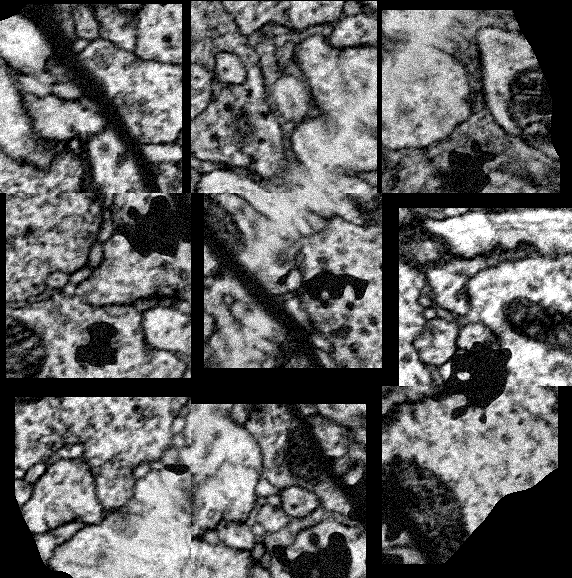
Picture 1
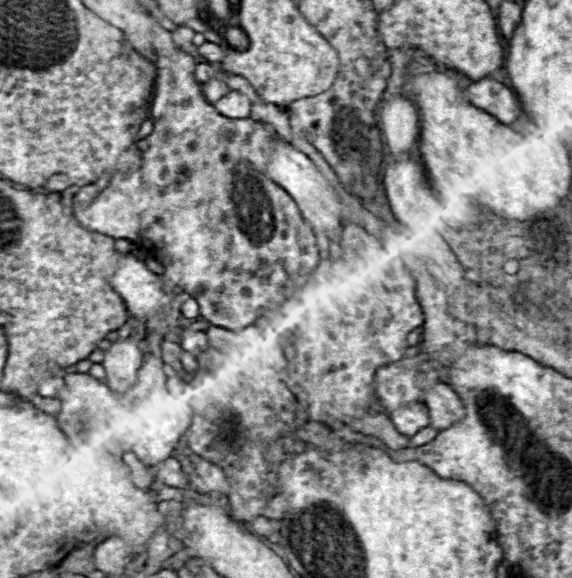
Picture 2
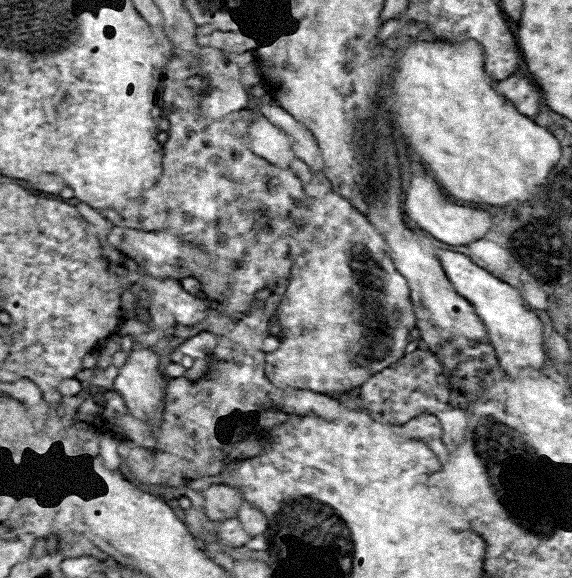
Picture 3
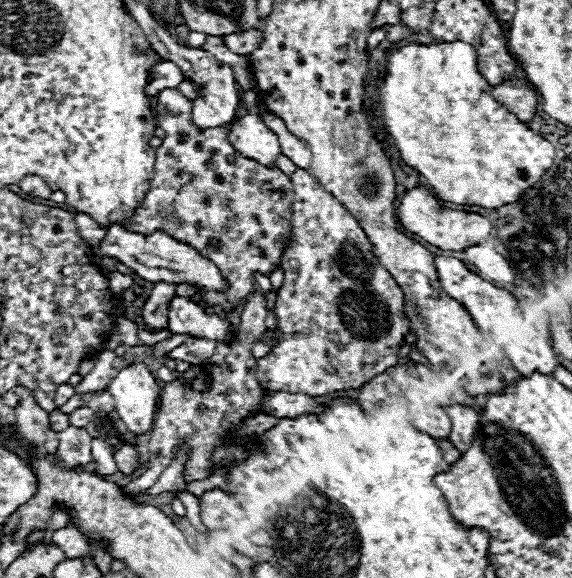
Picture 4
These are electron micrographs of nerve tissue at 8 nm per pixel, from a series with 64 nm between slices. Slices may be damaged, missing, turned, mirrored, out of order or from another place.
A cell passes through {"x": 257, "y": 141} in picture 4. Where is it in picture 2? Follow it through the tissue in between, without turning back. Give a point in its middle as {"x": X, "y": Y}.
{"x": 298, "y": 175}

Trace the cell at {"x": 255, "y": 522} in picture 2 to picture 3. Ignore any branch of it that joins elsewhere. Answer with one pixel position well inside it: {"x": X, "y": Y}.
{"x": 232, "y": 533}

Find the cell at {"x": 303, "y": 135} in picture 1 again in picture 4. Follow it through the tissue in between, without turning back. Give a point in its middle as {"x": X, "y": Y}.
{"x": 452, "y": 230}

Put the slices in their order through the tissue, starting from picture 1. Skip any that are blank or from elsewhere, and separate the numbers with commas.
1, 2, 3, 4

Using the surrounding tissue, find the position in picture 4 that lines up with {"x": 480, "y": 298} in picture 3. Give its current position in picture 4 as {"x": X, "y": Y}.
{"x": 473, "y": 303}

